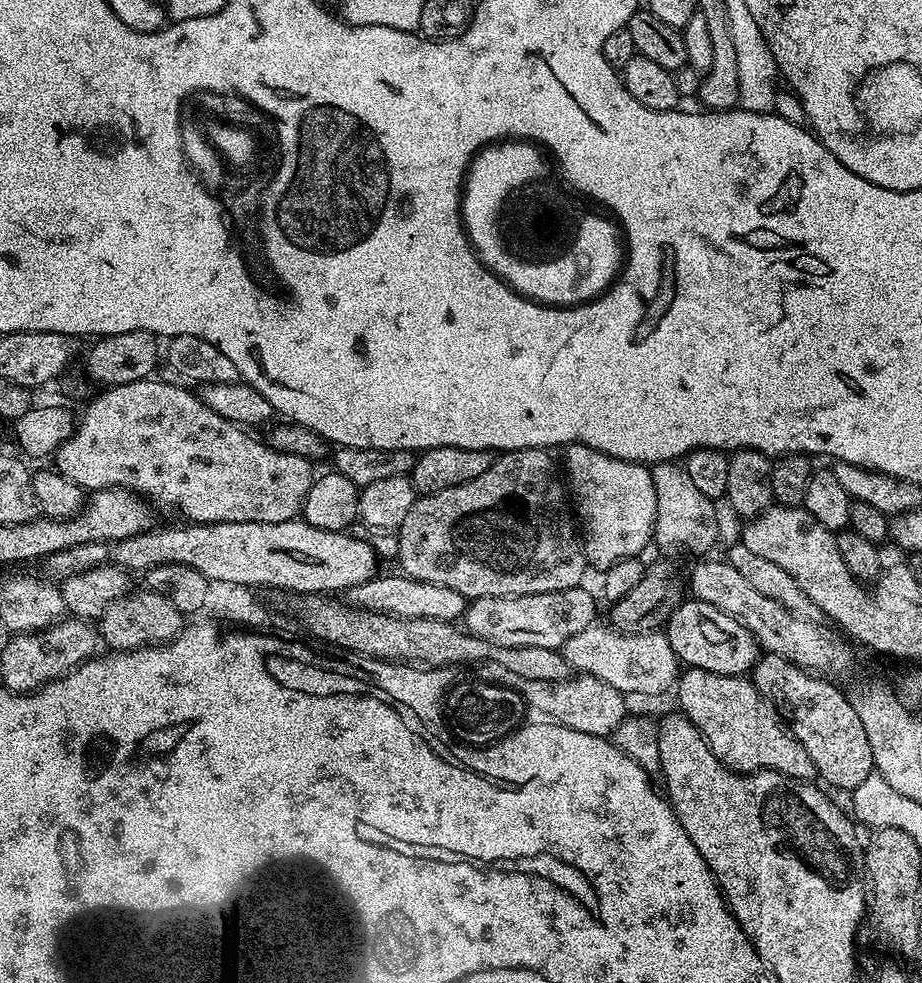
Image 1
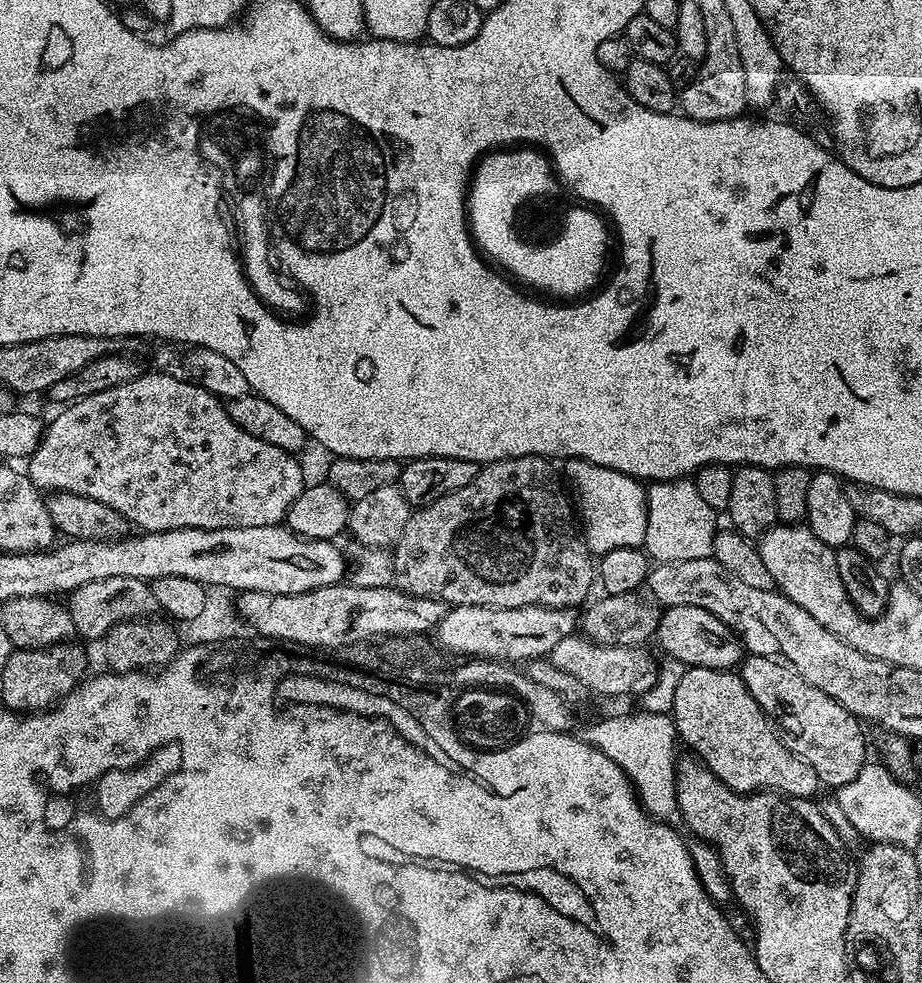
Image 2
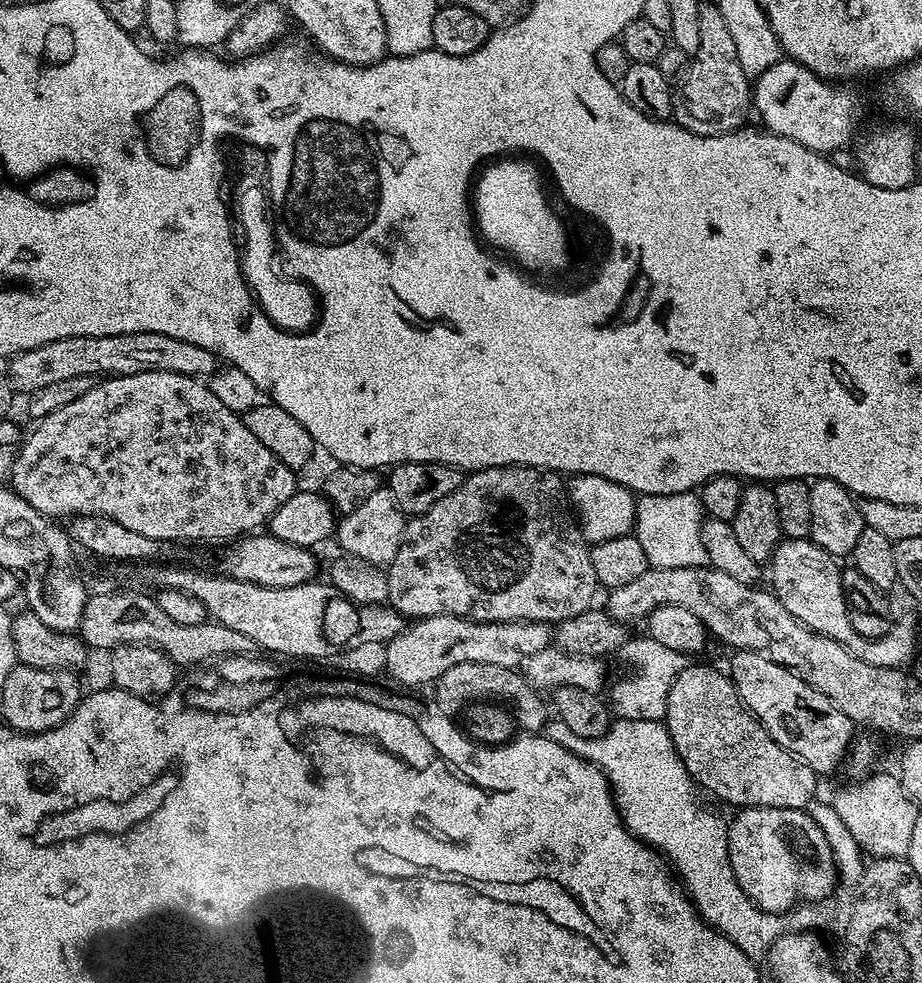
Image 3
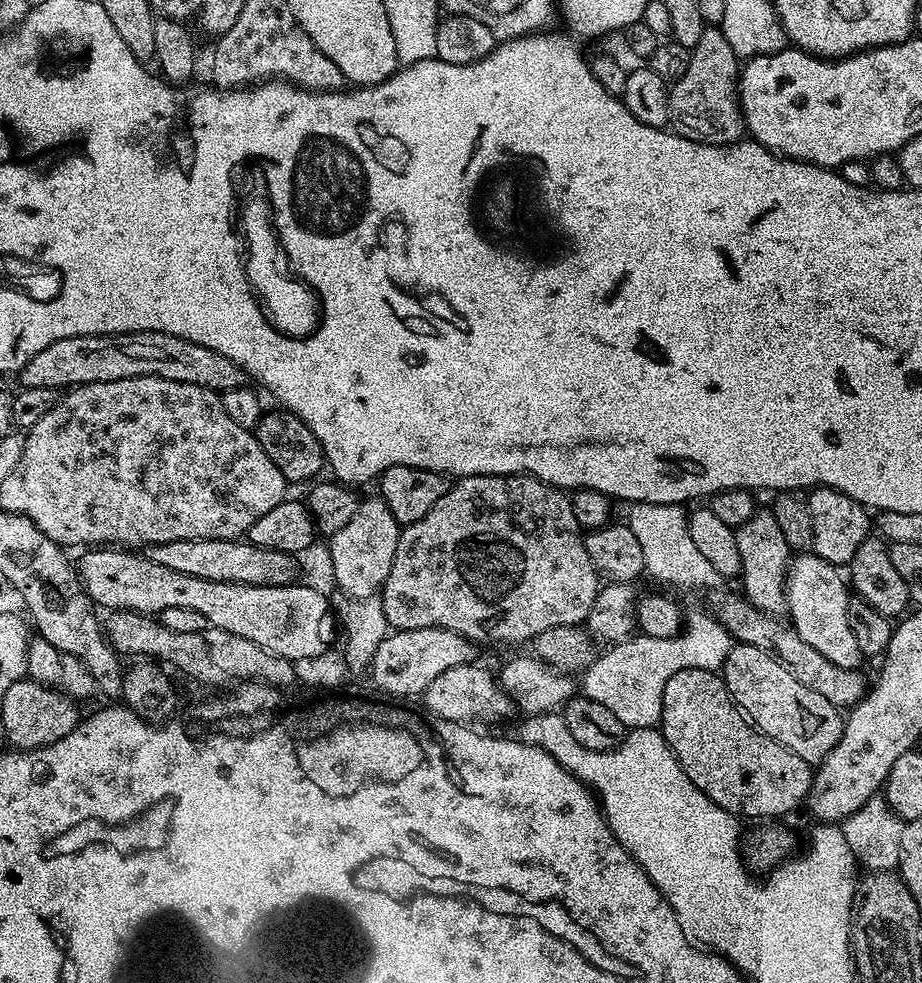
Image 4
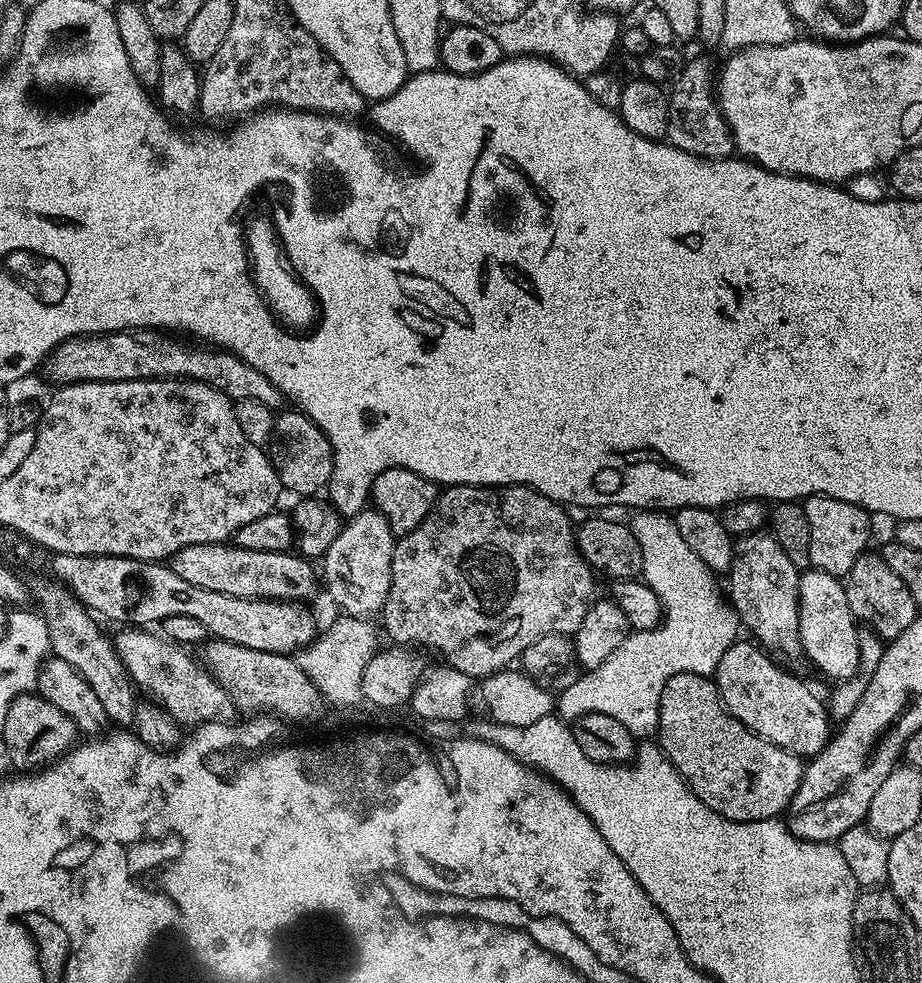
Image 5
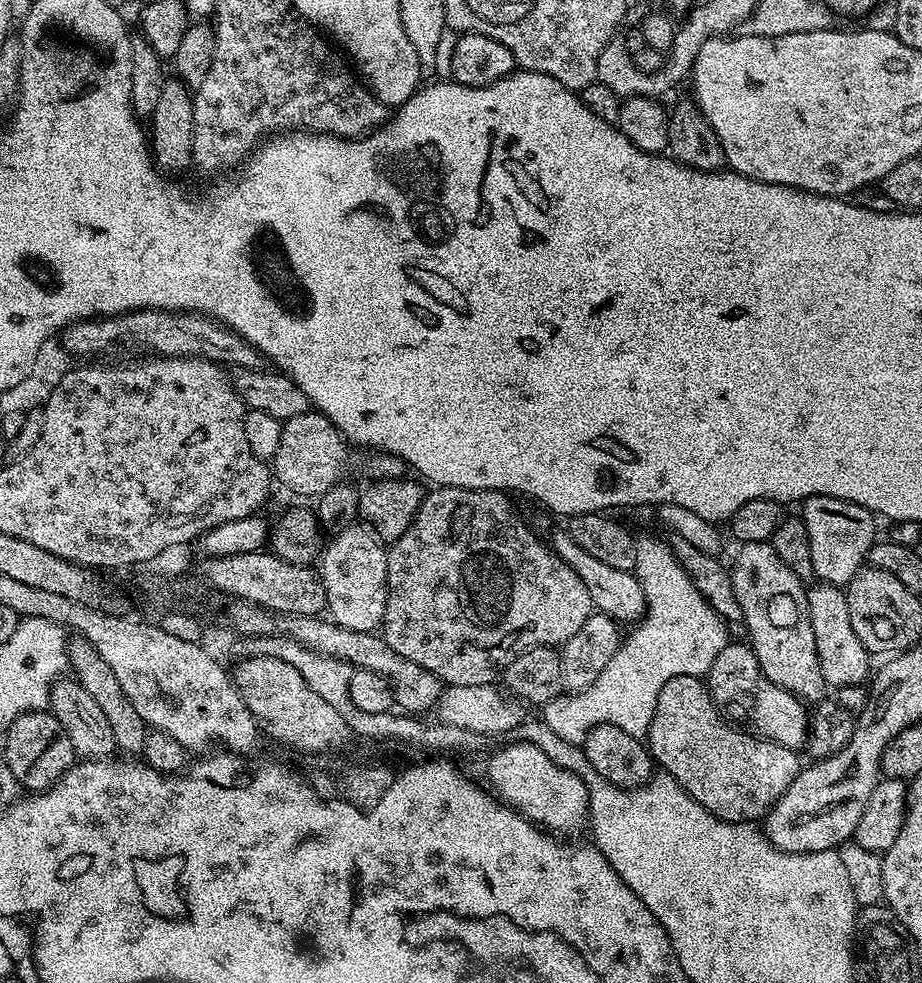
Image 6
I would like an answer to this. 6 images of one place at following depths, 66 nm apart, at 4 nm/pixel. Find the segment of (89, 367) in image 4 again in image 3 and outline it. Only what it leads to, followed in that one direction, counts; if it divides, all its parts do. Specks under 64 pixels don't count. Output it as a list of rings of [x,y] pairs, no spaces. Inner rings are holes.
[[[135,332],[134,334],[110,334],[109,336],[67,336],[34,350],[19,352],[7,361],[6,379],[17,393],[29,394],[42,386],[52,385],[62,378],[111,378],[133,376],[139,372],[173,372],[183,376],[207,378],[216,371],[218,357],[194,342],[182,342],[157,332]]]

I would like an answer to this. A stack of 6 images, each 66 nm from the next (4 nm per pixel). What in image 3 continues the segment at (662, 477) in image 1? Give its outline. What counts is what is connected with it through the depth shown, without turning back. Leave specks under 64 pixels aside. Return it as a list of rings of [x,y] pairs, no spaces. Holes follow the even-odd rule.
[[[695,491],[682,494],[646,494],[636,496],[634,534],[646,550],[653,568],[703,568],[708,564],[706,546],[702,546],[702,526],[706,519],[700,497]]]

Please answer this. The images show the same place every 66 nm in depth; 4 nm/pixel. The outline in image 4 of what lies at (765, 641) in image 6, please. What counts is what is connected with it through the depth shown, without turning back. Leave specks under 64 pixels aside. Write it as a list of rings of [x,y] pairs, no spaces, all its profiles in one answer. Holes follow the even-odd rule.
[[[758,510],[746,523],[735,529],[735,533],[740,559],[738,583],[744,587],[744,599],[763,612],[783,613],[788,606],[784,593],[784,579],[790,563],[790,549],[776,517],[770,510]]]

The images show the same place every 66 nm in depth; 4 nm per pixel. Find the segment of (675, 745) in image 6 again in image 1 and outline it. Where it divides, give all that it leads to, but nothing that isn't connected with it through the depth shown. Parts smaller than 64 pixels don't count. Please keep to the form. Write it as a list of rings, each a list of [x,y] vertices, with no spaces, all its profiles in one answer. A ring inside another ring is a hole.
[[[710,670],[681,671],[674,697],[679,711],[700,731],[716,757],[734,772],[780,772],[795,780],[817,779],[810,754],[786,727],[781,713],[752,685],[747,675],[727,676]]]

